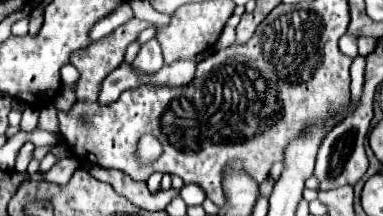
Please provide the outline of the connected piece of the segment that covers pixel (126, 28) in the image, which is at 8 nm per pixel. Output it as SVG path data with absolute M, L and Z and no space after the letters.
M131 19L129 23L117 27L113 33L109 33L107 37L103 37L103 39L99 39L99 41L93 41L93 43L85 49L77 50L71 54L70 63L73 63L73 65L77 67L77 71L79 71L79 75L81 75L81 77L79 77L79 83L77 83L77 87L75 87L77 99L81 99L81 101L97 101L97 97L99 97L99 93L101 93L101 83L103 83L103 79L105 79L113 69L117 69L117 67L121 65L121 61L123 61L123 57L125 57L125 49L129 47L129 43L133 43L135 37L137 37L145 27L149 27L149 25L151 25L151 23L147 23L147 21Z

